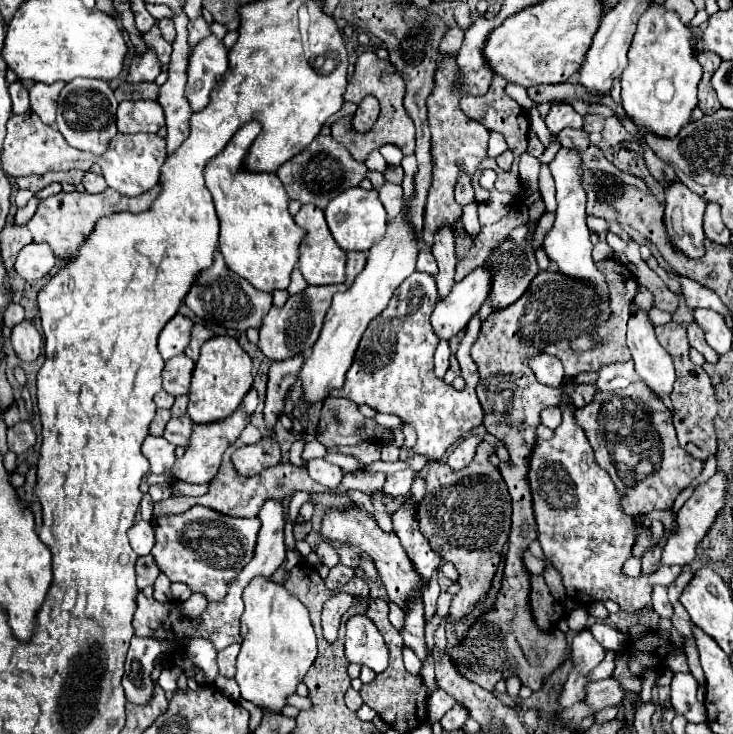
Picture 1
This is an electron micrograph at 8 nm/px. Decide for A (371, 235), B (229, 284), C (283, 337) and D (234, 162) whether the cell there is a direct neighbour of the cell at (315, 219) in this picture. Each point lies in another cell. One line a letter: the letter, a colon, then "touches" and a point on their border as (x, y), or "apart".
A: touches (331, 233)
B: apart
C: touches (323, 284)
D: touches (301, 241)

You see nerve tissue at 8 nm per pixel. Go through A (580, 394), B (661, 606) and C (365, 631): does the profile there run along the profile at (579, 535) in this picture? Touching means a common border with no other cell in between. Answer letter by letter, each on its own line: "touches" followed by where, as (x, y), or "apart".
A: touches (571, 402)
B: touches (650, 598)
C: apart

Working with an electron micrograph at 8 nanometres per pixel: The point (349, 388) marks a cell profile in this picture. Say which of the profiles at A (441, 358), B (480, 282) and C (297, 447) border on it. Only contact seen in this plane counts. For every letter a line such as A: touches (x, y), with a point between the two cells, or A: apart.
A: touches (433, 363)
B: touches (431, 323)
C: apart

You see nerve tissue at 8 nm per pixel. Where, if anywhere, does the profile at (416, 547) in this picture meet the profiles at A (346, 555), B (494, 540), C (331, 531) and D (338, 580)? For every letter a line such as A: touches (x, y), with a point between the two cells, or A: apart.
A: apart
B: touches (417, 513)
C: touches (408, 557)
D: apart

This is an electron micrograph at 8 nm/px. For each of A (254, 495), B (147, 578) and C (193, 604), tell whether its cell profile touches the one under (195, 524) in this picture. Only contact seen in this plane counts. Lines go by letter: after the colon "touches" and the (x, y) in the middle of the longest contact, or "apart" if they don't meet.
A: touches (209, 508)
B: touches (156, 562)
C: touches (203, 595)

